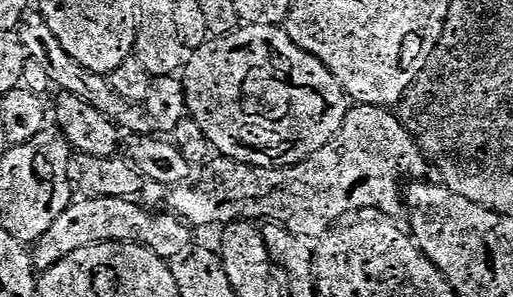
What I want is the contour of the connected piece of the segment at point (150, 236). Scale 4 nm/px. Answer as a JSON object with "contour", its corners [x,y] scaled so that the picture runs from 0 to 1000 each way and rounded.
{"contour":[[[162,660],[96,764],[80,798],[58,879],[64,896],[82,899],[101,882],[121,845],[131,845],[133,832],[214,795],[261,805],[283,828],[294,855],[316,872],[326,862],[327,845],[366,801],[370,778],[363,768],[366,764],[361,747],[273,700],[244,663]]]}

